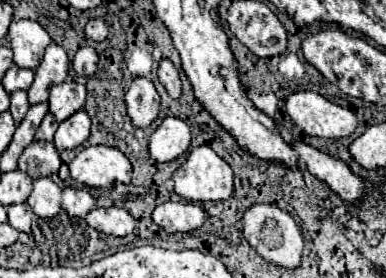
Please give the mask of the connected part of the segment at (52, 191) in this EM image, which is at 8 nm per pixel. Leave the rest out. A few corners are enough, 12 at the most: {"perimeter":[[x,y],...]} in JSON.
{"perimeter":[[49,179],[33,181],[27,205],[41,219],[61,209],[61,189]]}

